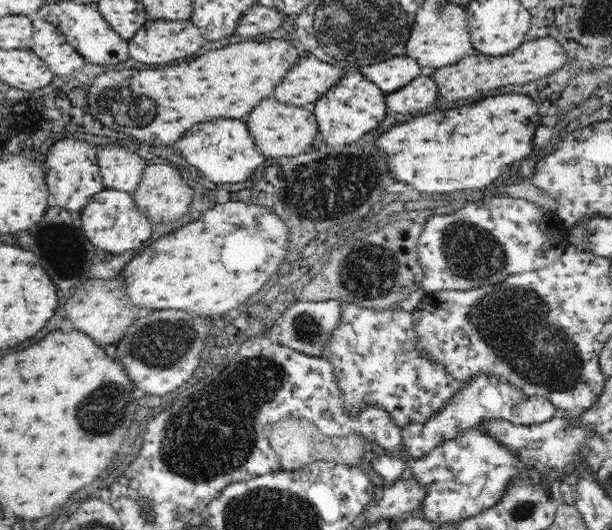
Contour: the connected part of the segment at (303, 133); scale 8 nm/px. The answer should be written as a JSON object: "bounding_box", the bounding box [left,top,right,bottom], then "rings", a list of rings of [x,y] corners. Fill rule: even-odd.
{"bounding_box":[248,100,318,158],"rings":[[[266,100],[266,102],[262,102],[262,106],[258,106],[254,110],[254,114],[250,114],[248,122],[250,122],[250,130],[254,130],[258,150],[262,150],[262,154],[270,156],[270,158],[282,158],[282,156],[300,154],[310,144],[313,144],[314,139],[318,136],[316,115],[307,106],[292,106],[280,104],[280,102],[274,102],[274,100]]]}

